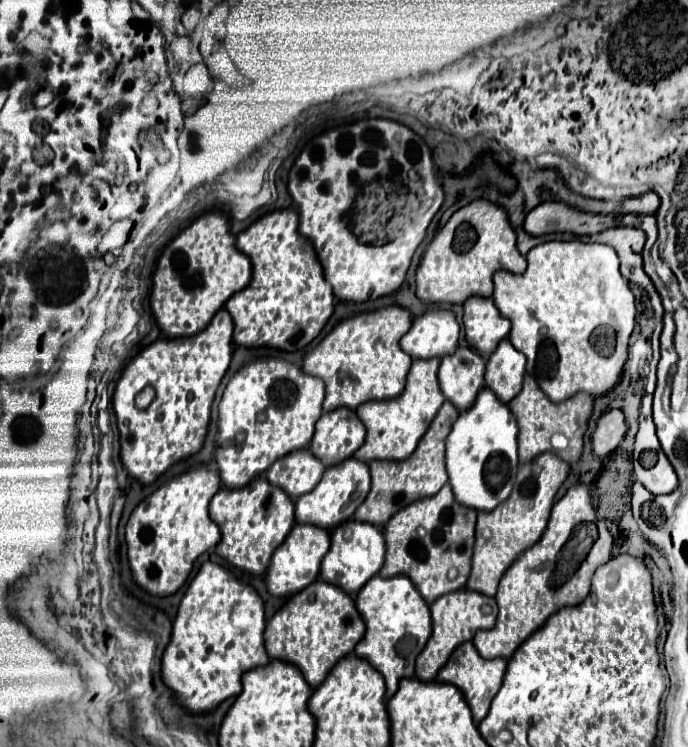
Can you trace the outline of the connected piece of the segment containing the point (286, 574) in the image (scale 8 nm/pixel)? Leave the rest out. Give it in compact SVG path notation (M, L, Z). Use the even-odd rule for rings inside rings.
M295 524L287 534L285 542L275 550L269 570L267 570L267 590L271 596L291 596L301 592L305 586L313 584L319 576L319 566L329 550L329 532L317 530L317 526Z

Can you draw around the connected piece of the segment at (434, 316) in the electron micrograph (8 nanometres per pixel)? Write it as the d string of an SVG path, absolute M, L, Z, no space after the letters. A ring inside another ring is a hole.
M431 310L413 320L411 330L401 338L401 348L411 358L443 358L457 350L459 324L449 310Z

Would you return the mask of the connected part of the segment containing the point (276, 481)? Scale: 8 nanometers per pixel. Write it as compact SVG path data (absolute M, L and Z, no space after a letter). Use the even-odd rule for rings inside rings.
M305 448L279 458L267 470L267 480L269 484L285 490L291 500L297 500L319 484L323 472L325 466Z

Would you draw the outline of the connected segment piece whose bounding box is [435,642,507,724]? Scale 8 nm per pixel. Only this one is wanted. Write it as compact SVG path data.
M465 642L461 646L457 646L453 650L453 654L449 656L447 664L439 670L435 682L443 682L443 684L453 684L457 686L457 690L463 694L463 698L467 700L475 722L479 724L491 706L491 700L495 698L495 694L499 692L501 684L503 684L503 676L505 676L505 668L507 668L507 660L503 658L495 658L495 660L485 660L477 654L475 646L471 642Z

